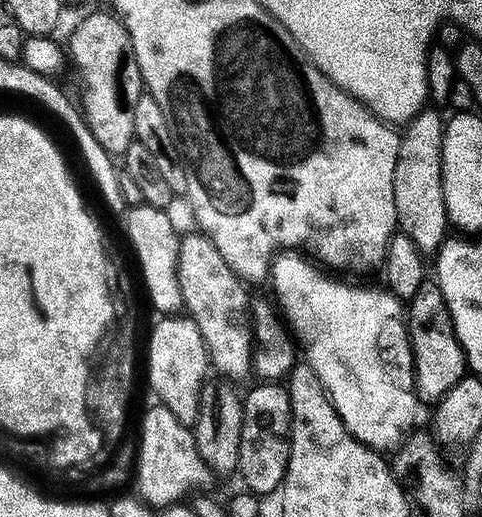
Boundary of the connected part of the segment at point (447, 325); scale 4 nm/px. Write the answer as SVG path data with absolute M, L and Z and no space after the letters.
M425 280L422 288L410 299L406 306L408 338L412 342L412 363L416 373L416 393L429 404L444 398L460 378L465 377L464 353L452 331L452 321L444 303L444 297L435 281Z

